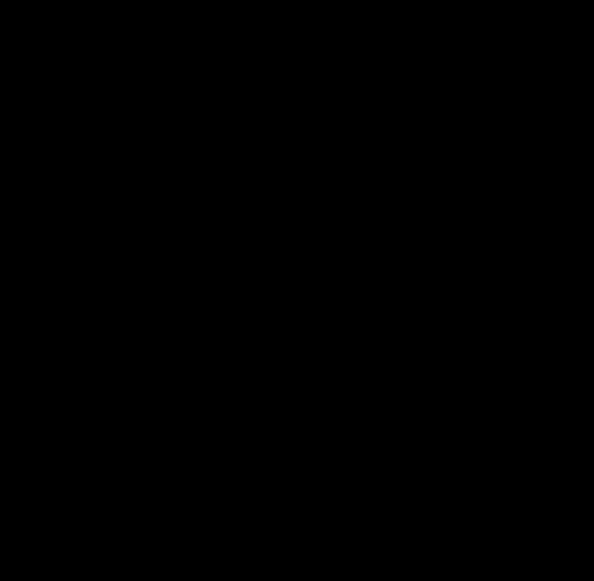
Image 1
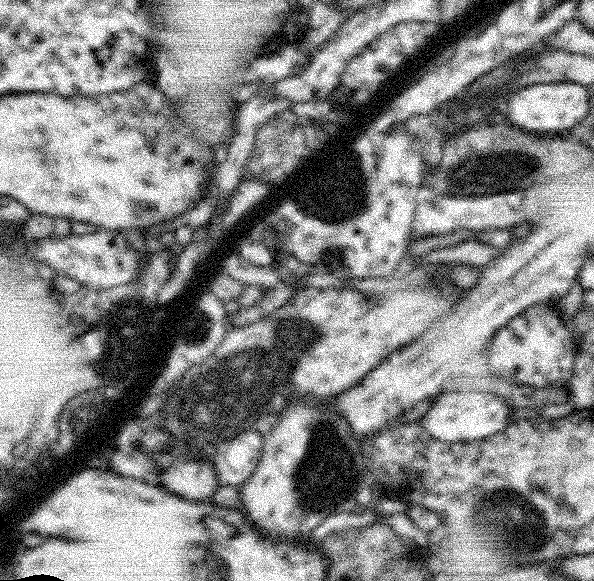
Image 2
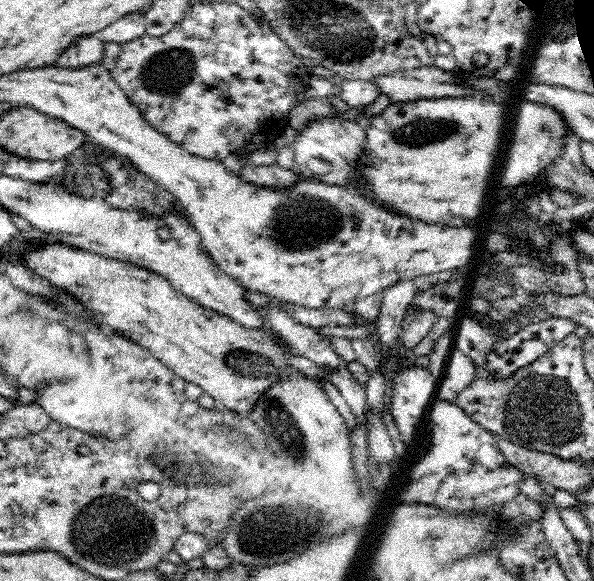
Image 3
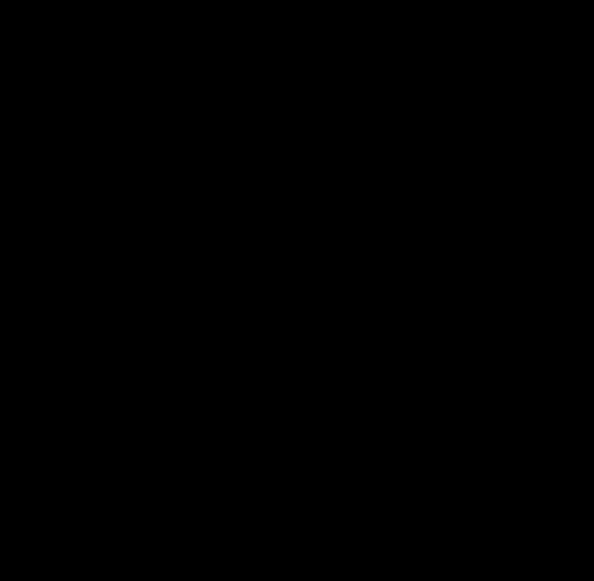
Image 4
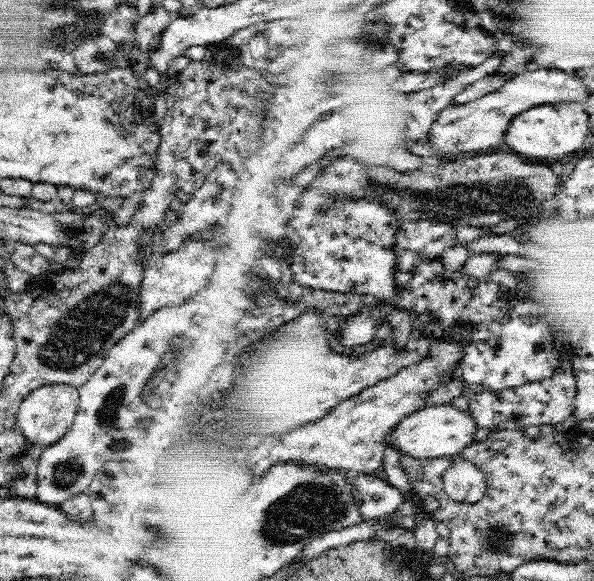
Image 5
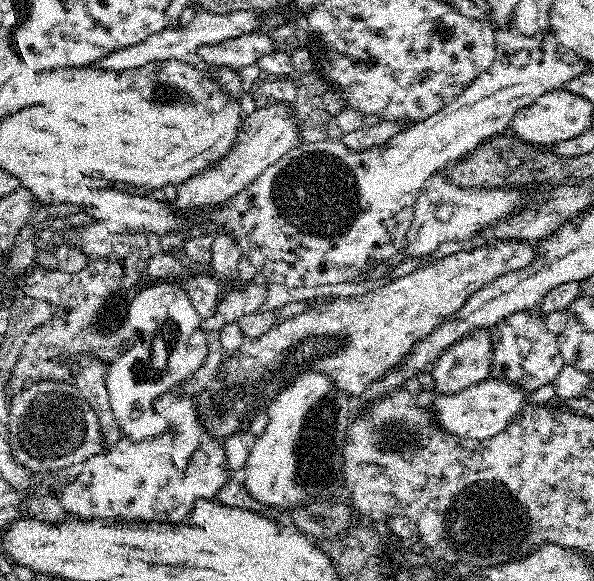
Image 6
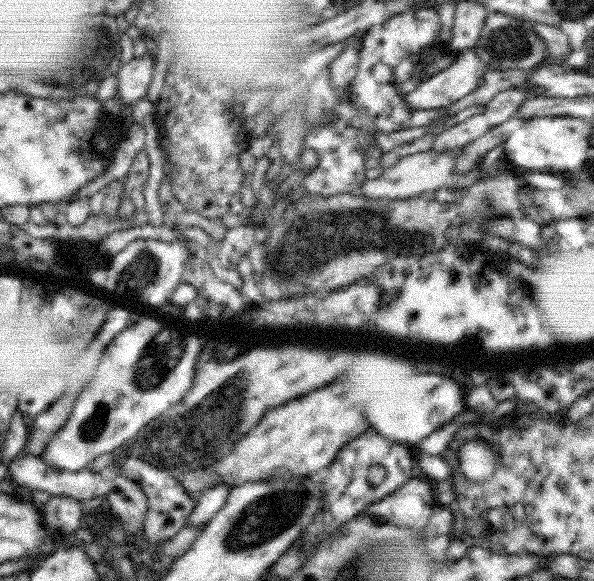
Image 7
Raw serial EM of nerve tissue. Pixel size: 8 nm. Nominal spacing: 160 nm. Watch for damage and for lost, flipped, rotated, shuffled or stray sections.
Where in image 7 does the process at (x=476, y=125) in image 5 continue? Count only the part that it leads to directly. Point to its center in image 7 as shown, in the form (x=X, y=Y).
(x=426, y=171)

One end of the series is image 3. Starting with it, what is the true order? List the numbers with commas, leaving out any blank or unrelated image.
3, 6, 2, 5, 7

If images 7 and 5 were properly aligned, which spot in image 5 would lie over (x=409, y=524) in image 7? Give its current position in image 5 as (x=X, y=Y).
(x=399, y=542)

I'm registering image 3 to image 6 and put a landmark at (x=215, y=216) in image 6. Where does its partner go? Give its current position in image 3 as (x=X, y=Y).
(x=407, y=246)

